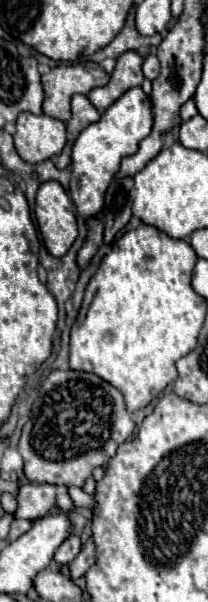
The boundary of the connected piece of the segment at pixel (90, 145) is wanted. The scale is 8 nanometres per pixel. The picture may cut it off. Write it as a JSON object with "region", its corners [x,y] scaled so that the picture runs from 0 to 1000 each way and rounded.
{"region":[[[644,145],[606,151],[558,171],[538,171],[481,201],[423,208],[365,231],[346,244],[346,301],[337,327],[365,341],[365,350],[404,367],[442,360],[490,360],[500,324],[548,291],[577,281],[577,267],[663,251],[663,241],[731,218],[731,178],[712,158]]]}

